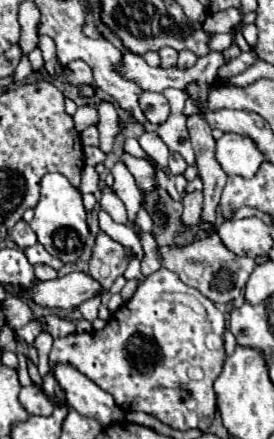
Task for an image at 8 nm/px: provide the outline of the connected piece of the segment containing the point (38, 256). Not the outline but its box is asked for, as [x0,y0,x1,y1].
[24,243,64,269]

